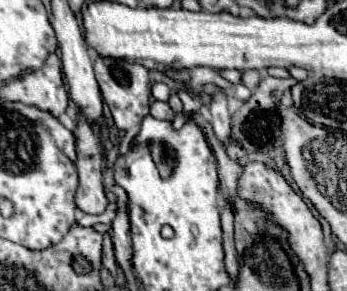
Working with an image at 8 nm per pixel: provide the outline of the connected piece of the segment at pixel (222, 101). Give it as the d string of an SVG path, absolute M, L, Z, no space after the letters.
M206 84L204 86L204 92L208 96L212 96L212 102L210 102L210 116L212 116L212 126L214 126L214 132L216 132L216 138L220 140L220 144L226 148L232 140L232 126L230 126L230 112L228 112L228 98L224 92L216 90L212 84Z

